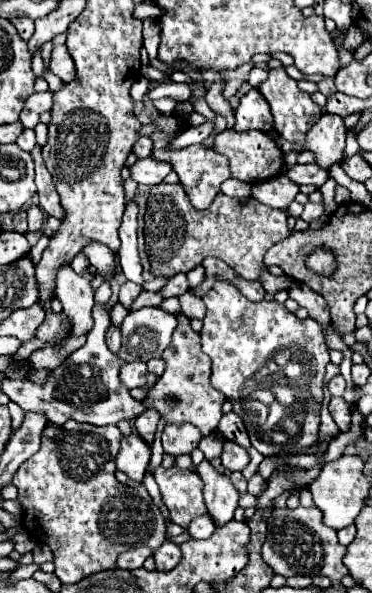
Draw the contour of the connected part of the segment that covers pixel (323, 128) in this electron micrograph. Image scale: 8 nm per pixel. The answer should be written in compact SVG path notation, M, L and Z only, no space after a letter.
M323 113L323 117L307 131L303 145L283 145L281 137L276 142L284 154L290 151L311 151L315 155L315 163L329 171L329 167L341 163L345 155L345 133L347 127L343 125L343 119L339 115Z

